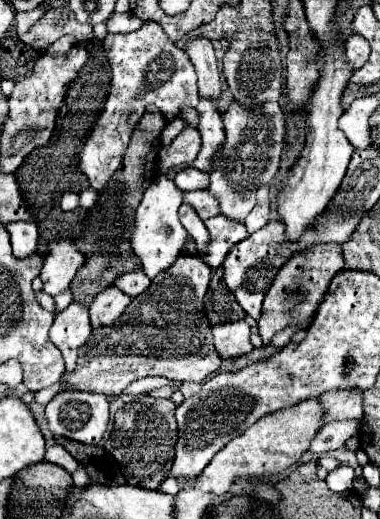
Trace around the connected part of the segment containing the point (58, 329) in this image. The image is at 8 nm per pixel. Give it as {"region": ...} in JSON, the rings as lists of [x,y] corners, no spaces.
{"region":[[[70,303],[62,313],[56,315],[50,335],[56,347],[62,351],[62,357],[66,361],[66,373],[74,371],[78,359],[78,347],[84,345],[86,339],[90,337],[88,307],[80,303]]]}

